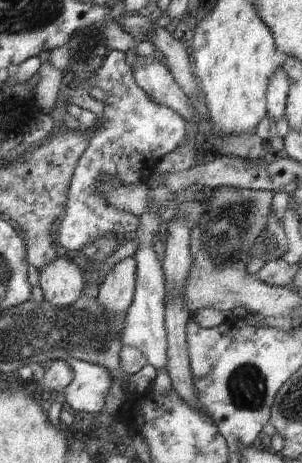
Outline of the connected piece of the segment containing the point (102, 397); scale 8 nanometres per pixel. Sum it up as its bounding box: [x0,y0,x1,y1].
[64,358,113,414]

